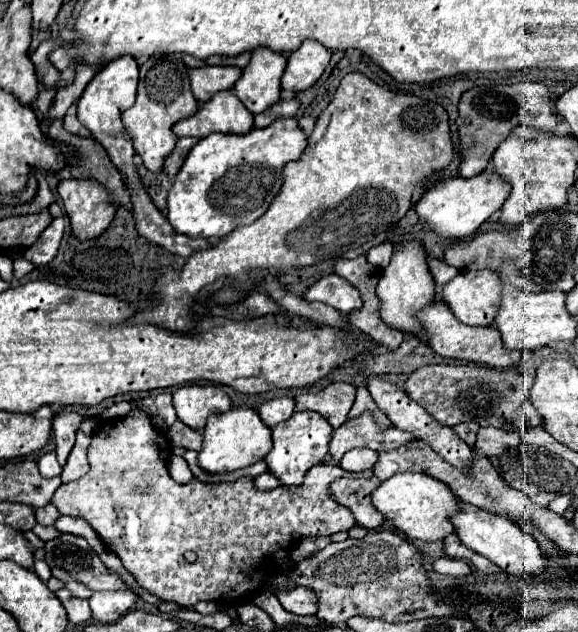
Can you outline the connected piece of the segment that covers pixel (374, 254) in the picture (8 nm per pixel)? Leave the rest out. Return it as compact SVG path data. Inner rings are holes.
M385 241L371 247L369 253L367 253L367 261L373 265L373 267L379 267L379 269L385 269L389 265L389 252L393 252L393 243L391 241Z

